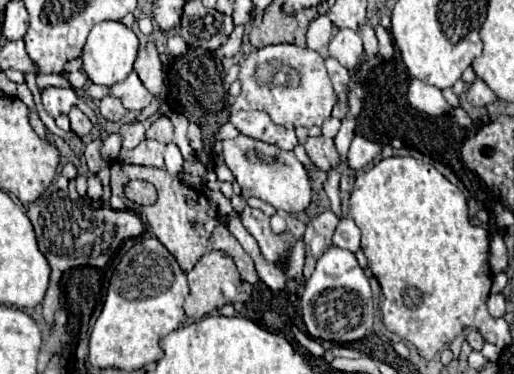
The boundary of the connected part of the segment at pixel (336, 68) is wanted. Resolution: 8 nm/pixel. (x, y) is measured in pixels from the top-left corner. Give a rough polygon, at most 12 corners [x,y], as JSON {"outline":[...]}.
{"outline":[[326,58],[334,90],[344,94],[348,70],[338,60]]}

